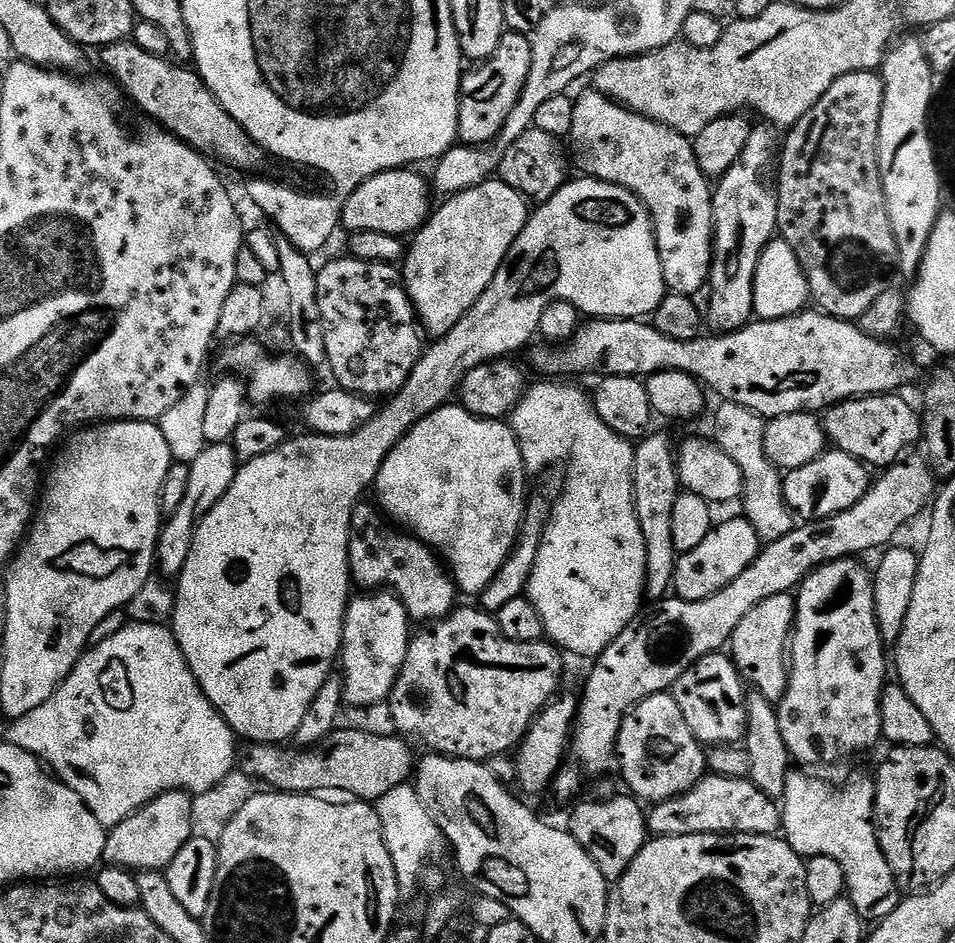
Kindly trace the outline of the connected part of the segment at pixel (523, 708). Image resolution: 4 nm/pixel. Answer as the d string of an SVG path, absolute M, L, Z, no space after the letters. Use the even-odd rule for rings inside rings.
M476 606L457 607L443 620L425 628L428 628L425 632L417 636L415 633L409 639L408 653L386 701L394 716L397 733L413 741L421 740L428 747L426 749L435 750L441 756L458 759L488 762L491 756L511 753L533 720L561 691L565 659L561 649L547 639L534 642L507 640L496 624L495 615Z

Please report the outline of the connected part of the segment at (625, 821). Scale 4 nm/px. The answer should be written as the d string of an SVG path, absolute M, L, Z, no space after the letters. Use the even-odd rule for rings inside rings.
M631 794L624 796L612 796L609 800L588 800L577 803L566 824L570 832L590 858L594 860L598 869L609 882L620 879L622 874L638 858L638 854L648 843L650 833L648 831L648 818L641 801ZM585 803L585 804L584 804Z

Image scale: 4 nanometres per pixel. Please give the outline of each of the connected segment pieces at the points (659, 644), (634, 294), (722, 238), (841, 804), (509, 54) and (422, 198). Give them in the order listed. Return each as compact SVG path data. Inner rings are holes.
M919 455L911 456L901 459L883 474L877 475L880 477L877 480L875 477L868 493L854 506L850 506L850 510L842 510L842 514L834 514L830 518L801 523L799 526L793 526L782 538L767 541L754 558L754 562L750 562L750 566L746 566L746 570L742 570L742 574L738 574L738 578L734 578L730 586L718 590L718 594L710 594L710 598L701 600L679 598L657 600L651 605L653 608L649 612L647 609L636 619L631 620L626 630L622 630L622 634L618 634L618 638L614 638L610 646L606 646L604 653L595 657L593 664L596 665L593 666L592 673L584 684L584 693L579 693L576 723L572 729L568 753L565 754L564 763L556 772L554 781L557 798L572 800L571 802L579 801L585 795L583 794L584 783L594 779L595 776L602 775L611 764L613 767L616 739L622 730L624 717L648 696L671 690L674 682L678 682L678 678L682 678L682 674L686 674L686 670L690 670L690 666L694 666L694 662L698 662L703 656L727 649L734 630L738 630L742 618L746 618L746 614L750 614L750 610L754 610L758 602L766 602L766 598L774 598L774 594L795 593L800 583L815 568L820 568L824 564L835 560L856 558L861 555L859 552L872 552L875 548L880 550L891 545L897 529L905 525L919 511L929 507L934 496L934 488L932 492L934 477L927 461Z
M581 175L579 179L569 179L552 196L543 201L544 205L537 212L535 209L529 215L522 234L518 234L514 246L510 246L502 266L498 266L498 274L494 274L494 279L490 281L490 286L486 286L482 298L478 298L478 302L474 302L474 306L470 306L470 310L466 310L466 314L458 322L458 326L454 326L454 330L439 337L433 343L436 345L433 348L431 345L425 351L410 374L408 381L385 403L389 403L385 408L381 407L376 416L370 422L366 422L366 426L362 426L362 430L349 436L305 434L306 436L300 436L297 440L285 439L284 443L278 446L278 450L270 450L270 454L262 454L262 458L254 458L254 462L239 465L230 490L226 490L224 497L200 519L190 546L190 558L186 558L186 566L174 584L176 605L172 611L170 627L172 635L176 637L178 646L186 658L194 678L206 694L206 698L210 698L210 702L219 710L222 718L231 726L237 737L253 744L275 744L277 746L288 742L284 740L291 741L295 737L298 726L302 726L302 718L306 718L306 714L310 710L310 702L314 700L318 690L322 690L328 677L333 675L344 633L344 613L348 611L350 599L350 591L348 592L348 584L350 585L348 531L350 530L352 511L356 509L358 501L363 497L360 495L367 488L369 491L375 485L376 475L380 472L382 462L390 454L390 450L394 446L398 446L401 438L419 420L426 418L434 410L449 403L457 395L460 383L464 381L466 374L470 370L474 370L474 366L486 364L490 360L511 357L516 354L512 352L518 351L519 348L526 347L525 349L527 349L533 343L533 341L531 342L532 335L535 337L540 331L542 310L546 310L546 306L550 306L550 302L558 302L559 300L570 302L588 318L639 320L651 317L652 313L656 312L658 306L664 301L666 289L662 274L662 262L656 245L656 232L652 228L652 215L649 214L648 207L635 194L622 186L611 184L605 180L594 180L585 175Z
M760 122L755 125L750 134L750 138L746 142L746 150L742 150L742 155L739 156L738 162L734 162L734 166L730 166L730 170L726 170L726 174L719 177L715 181L714 191L712 193L712 213L714 214L714 226L716 227L716 235L712 237L712 269L708 275L708 283L706 285L707 291L712 291L708 296L708 308L706 304L706 324L708 324L713 333L723 334L726 332L736 332L740 328L753 323L754 320L754 270L758 270L758 258L762 258L762 250L766 250L766 246L777 235L778 229L776 223L778 222L778 210L776 209L776 202L778 199L777 193L770 185L764 181L764 171L768 167L775 165L778 160L778 153L782 148L782 140L778 135L777 129L767 122Z
M789 771L786 778L786 790L782 797L782 836L798 855L802 857L825 856L834 858L846 874L846 899L858 910L866 922L879 922L896 909L901 902L902 893L896 886L896 879L882 854L882 846L876 837L876 782L871 775L856 776L845 782L841 788L835 788L816 776L807 776L807 771Z
M505 31L498 42L498 50L461 75L458 110L458 140L461 145L488 146L495 141L510 116L510 110L514 110L520 101L522 86L526 86L526 78L530 74L531 61L531 39L522 32Z
M403 167L379 172L353 189L342 210L342 224L349 233L374 232L387 236L405 237L419 231L432 210L430 186L416 173ZM429 188L429 192L428 192Z

